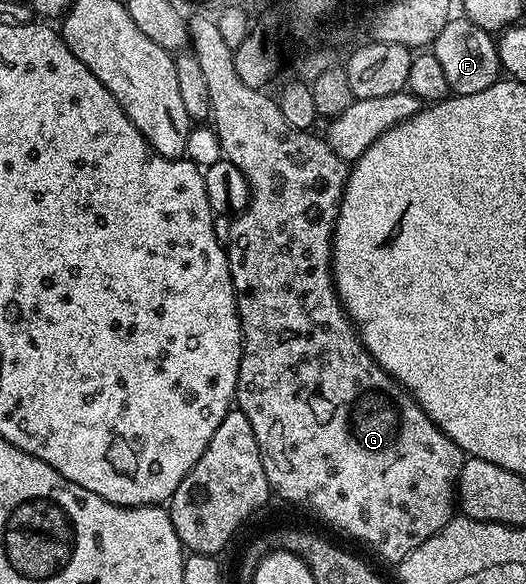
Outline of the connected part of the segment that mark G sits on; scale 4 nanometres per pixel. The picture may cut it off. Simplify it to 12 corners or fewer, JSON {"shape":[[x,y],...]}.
{"shape":[[190,18],[222,156],[237,408],[276,498],[392,563],[465,454],[335,293],[348,162]]}

